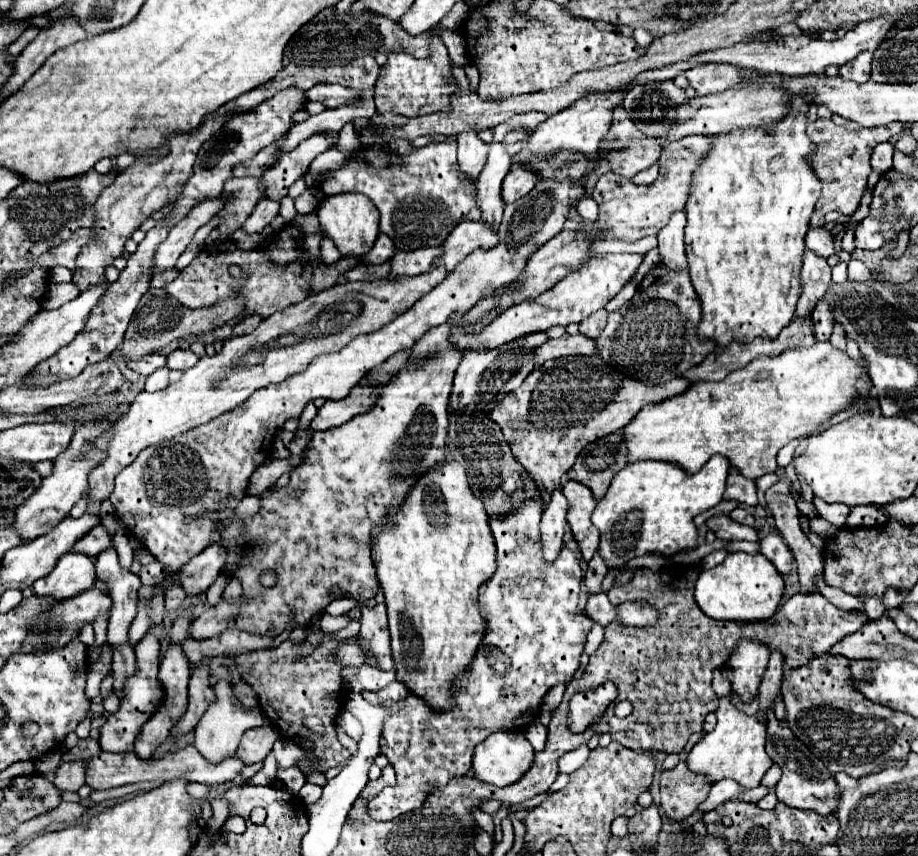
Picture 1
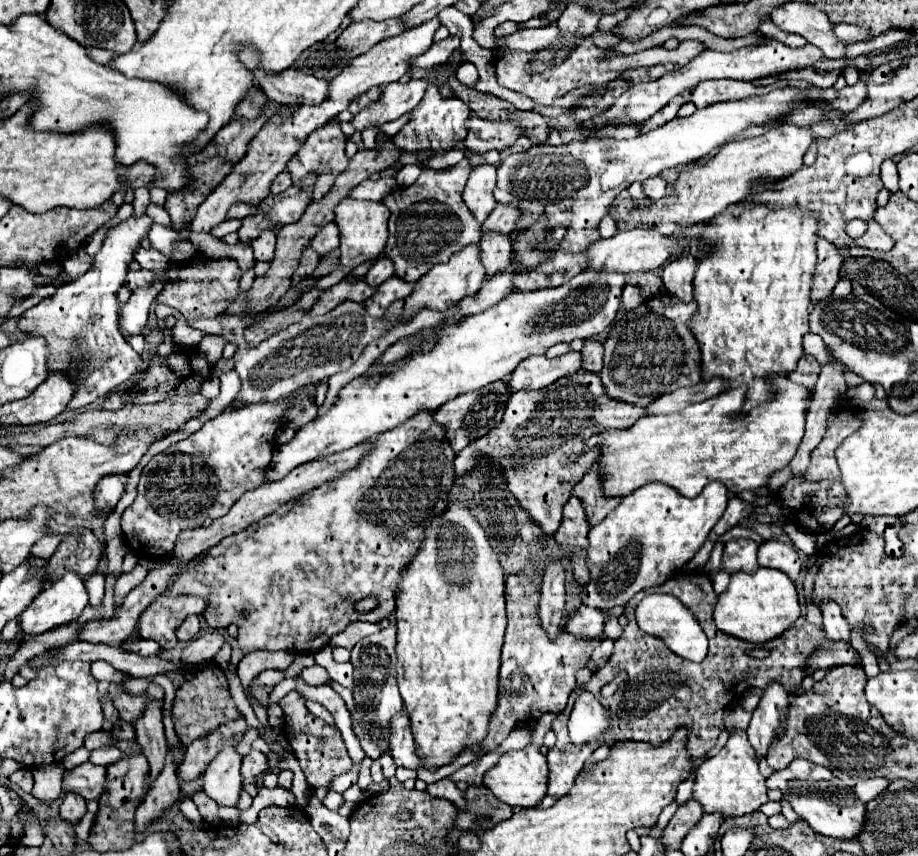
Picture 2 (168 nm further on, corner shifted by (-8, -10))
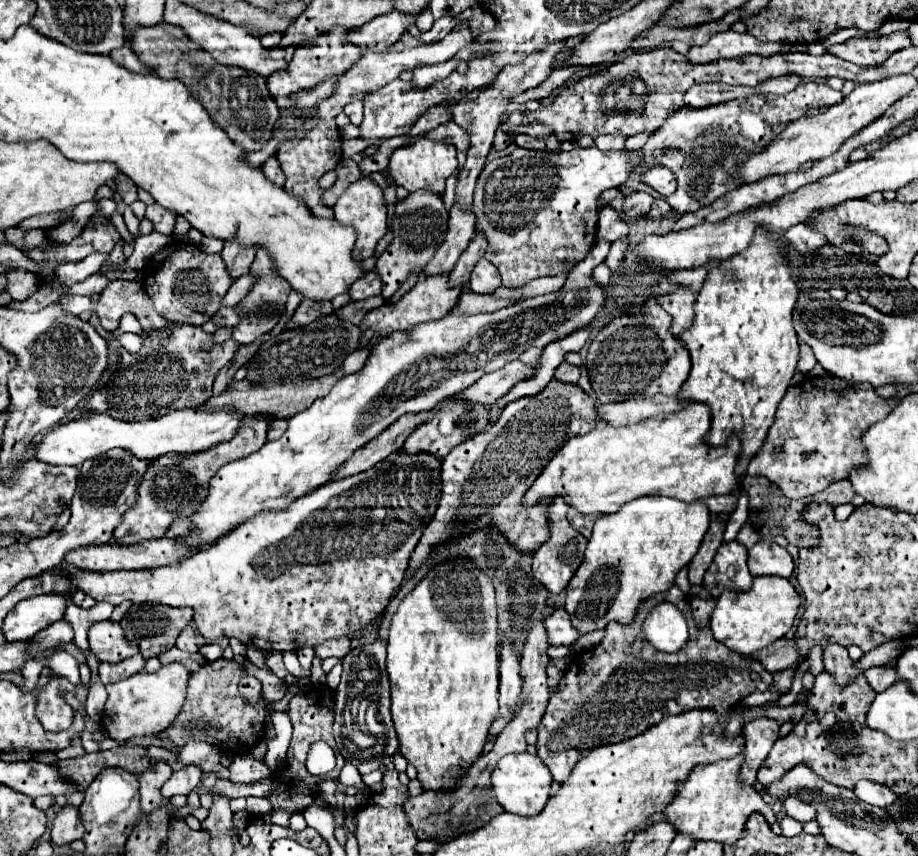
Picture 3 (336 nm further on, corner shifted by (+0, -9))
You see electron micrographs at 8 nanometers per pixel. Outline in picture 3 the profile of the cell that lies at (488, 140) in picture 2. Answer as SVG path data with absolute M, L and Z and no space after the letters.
M447 121L447 123L439 125L437 129L425 133L425 135L429 135L431 139L447 139L449 143L453 143L457 147L457 151L467 153L467 147L469 147L467 131L463 127L459 127L455 121Z

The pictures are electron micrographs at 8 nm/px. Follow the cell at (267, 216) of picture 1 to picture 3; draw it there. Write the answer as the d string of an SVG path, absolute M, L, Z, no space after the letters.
M265 247L257 249L255 261L251 265L251 273L255 275L255 285L251 293L239 303L239 315L241 317L281 315L291 285L277 275L273 267L273 259Z

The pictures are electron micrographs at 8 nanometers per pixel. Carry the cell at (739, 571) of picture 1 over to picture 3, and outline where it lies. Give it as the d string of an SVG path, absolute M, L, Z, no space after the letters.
M761 575L753 579L751 589L727 591L717 599L711 615L711 631L717 641L727 645L735 653L749 655L763 647L769 647L779 637L785 637L793 627L799 605L799 593L787 579L775 575Z

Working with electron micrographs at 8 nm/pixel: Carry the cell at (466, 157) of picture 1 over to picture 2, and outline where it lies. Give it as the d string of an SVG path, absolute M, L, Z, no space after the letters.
M483 164L471 170L469 182L463 190L463 202L467 204L471 214L479 220L479 224L483 224L495 208L493 188L495 188L495 166Z

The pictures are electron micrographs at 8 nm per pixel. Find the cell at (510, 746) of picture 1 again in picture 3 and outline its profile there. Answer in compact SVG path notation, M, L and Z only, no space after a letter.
M517 753L503 757L497 767L491 773L491 789L497 797L499 805L515 815L537 815L543 811L545 803L549 801L549 787L553 779L549 769L543 765L543 761L537 755L531 753Z

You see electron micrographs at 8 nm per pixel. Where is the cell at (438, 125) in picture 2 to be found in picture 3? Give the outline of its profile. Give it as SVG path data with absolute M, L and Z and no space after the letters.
M419 137L413 145L399 147L393 151L389 159L389 175L397 185L403 185L407 191L417 189L431 189L435 193L445 191L445 179L457 171L457 149L451 147L447 141L435 141L429 137Z

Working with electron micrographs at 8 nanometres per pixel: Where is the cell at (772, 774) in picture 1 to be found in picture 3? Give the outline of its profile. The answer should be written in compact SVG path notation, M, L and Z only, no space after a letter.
M787 797L787 799L783 799L783 801L781 801L781 807L783 807L783 811L785 811L789 817L793 817L793 819L797 819L797 821L801 821L801 823L815 819L815 807L803 803L803 801L797 799L797 797Z

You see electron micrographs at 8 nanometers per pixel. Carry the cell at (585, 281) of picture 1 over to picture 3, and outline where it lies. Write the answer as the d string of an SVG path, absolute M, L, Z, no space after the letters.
M597 239L589 255L571 269L565 285L555 293L529 297L493 313L447 313L443 319L415 325L411 331L381 337L371 347L365 367L341 377L329 395L291 417L281 439L267 441L257 453L227 463L211 479L209 495L191 519L195 529L187 535L187 543L197 547L199 543L215 541L263 509L283 509L293 499L327 483L329 475L355 449L377 437L401 415L431 411L443 399L465 391L481 375L519 359L529 347L543 349L587 327L605 309L605 295L593 279L593 269L605 261L607 253L609 243Z

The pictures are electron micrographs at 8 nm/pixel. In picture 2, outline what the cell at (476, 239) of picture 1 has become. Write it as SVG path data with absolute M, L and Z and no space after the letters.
M465 246L463 250L455 252L455 256L451 256L447 264L437 264L435 268L431 268L431 272L427 272L427 276L423 276L423 280L417 282L415 292L411 292L411 296L407 296L405 300L403 314L405 318L409 318L409 316L415 316L423 308L445 310L467 296L475 296L481 290L483 280L485 280L485 272L479 260L479 246Z

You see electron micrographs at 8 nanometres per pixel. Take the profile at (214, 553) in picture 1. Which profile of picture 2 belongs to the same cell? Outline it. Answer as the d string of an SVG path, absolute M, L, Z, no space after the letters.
M159 596L151 602L139 618L137 634L145 640L159 642L161 648L177 646L177 628L189 614L201 614L205 610L205 600L195 596Z

